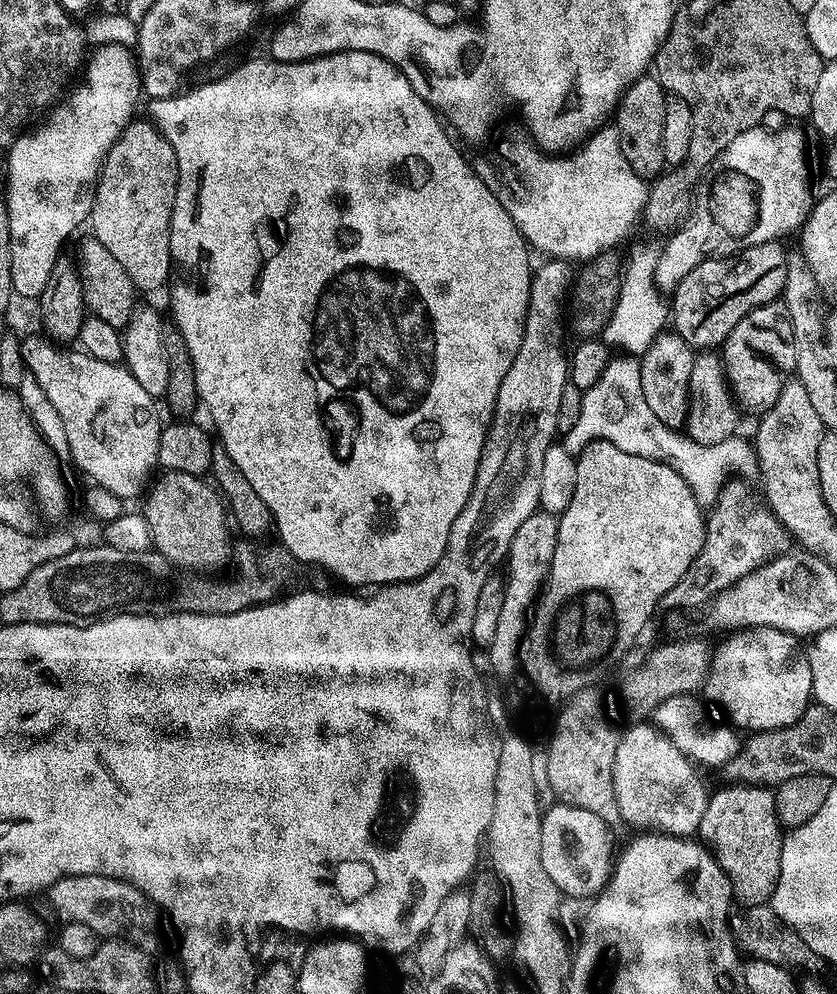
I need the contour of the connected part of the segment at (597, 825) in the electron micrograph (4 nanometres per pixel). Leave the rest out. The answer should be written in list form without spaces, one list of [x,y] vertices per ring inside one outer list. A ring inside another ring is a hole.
[[[559,802],[553,805],[541,818],[542,865],[565,897],[595,897],[604,891],[614,867],[613,829],[598,814],[590,814],[590,810],[578,810]]]

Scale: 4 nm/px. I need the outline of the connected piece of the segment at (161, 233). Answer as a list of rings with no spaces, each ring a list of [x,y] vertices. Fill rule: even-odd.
[[[136,118],[127,124],[100,165],[100,175],[94,184],[96,197],[90,217],[91,235],[102,242],[110,254],[114,254],[114,259],[122,265],[126,274],[130,274],[133,284],[141,293],[152,292],[164,283],[167,285],[174,272],[170,254],[170,226],[178,182],[178,158],[175,157],[174,148],[148,118]]]

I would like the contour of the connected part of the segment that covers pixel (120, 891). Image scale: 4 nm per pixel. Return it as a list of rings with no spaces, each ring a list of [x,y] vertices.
[[[98,874],[63,876],[61,880],[53,882],[50,895],[52,895],[52,908],[61,916],[61,921],[64,924],[90,926],[90,930],[94,930],[96,935],[101,938],[126,937],[128,943],[135,944],[136,947],[149,954],[156,954],[156,951],[160,948],[160,936],[156,933],[158,909],[133,884],[127,884],[124,880],[115,880],[109,876],[99,876]]]

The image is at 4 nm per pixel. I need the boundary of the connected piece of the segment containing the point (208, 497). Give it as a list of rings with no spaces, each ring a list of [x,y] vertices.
[[[165,471],[156,482],[149,487],[145,495],[142,515],[151,532],[151,545],[157,552],[175,564],[182,570],[200,570],[196,568],[208,568],[218,565],[224,558],[224,554],[230,550],[230,538],[228,536],[228,511],[219,491],[203,477],[182,473],[182,471]]]

